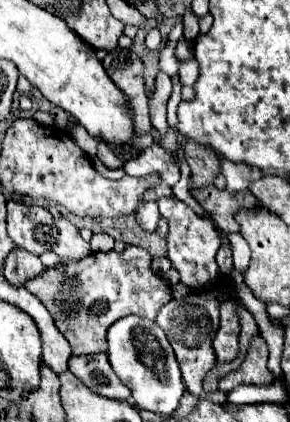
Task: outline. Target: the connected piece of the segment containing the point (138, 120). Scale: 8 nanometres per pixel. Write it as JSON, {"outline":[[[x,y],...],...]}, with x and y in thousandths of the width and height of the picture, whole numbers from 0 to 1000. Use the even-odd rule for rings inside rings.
{"outline":[[[393,118],[372,123],[352,152],[393,199],[455,237],[462,320],[510,318],[524,308],[524,294],[510,275],[510,223],[497,209],[497,147],[462,123]]]}

